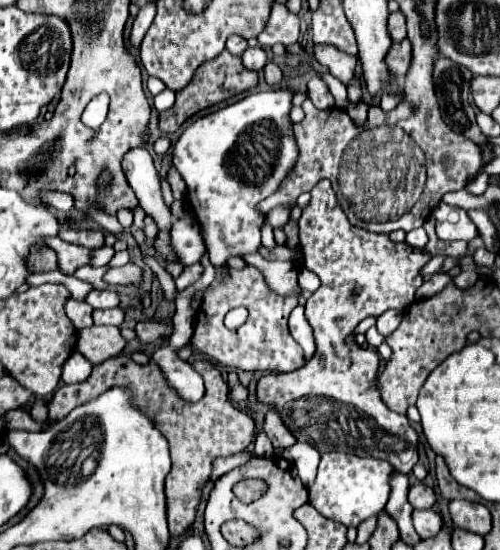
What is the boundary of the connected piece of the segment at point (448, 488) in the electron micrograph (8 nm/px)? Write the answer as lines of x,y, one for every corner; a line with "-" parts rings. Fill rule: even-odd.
436,457
436,479
438,479
438,487
440,487
440,495
448,501
454,501
454,499
470,499
470,501
482,501
474,491
458,485
448,469
446,469
446,463
442,457

